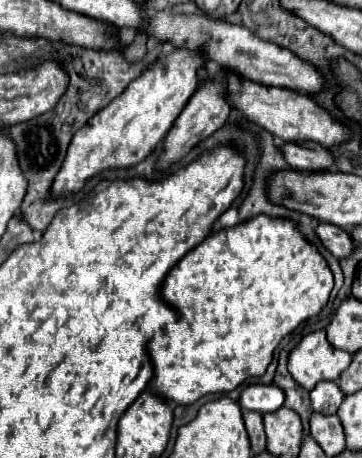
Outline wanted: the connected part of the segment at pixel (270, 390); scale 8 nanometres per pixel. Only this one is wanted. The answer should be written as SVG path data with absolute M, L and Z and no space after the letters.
M249 384L239 398L241 408L257 410L257 412L275 412L283 406L285 394L275 384Z

